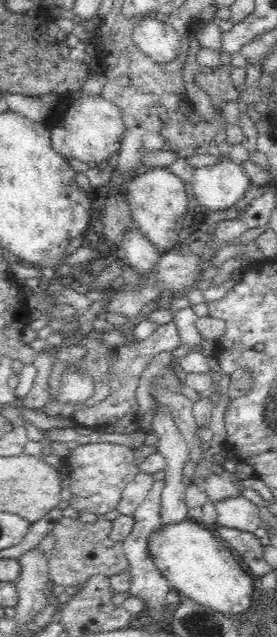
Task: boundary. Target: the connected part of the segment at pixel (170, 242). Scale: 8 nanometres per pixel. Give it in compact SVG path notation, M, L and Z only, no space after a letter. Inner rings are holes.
M150 167L136 175L124 190L133 221L157 250L170 249L177 241L178 232L186 226L184 216L188 194L184 184L168 167Z

